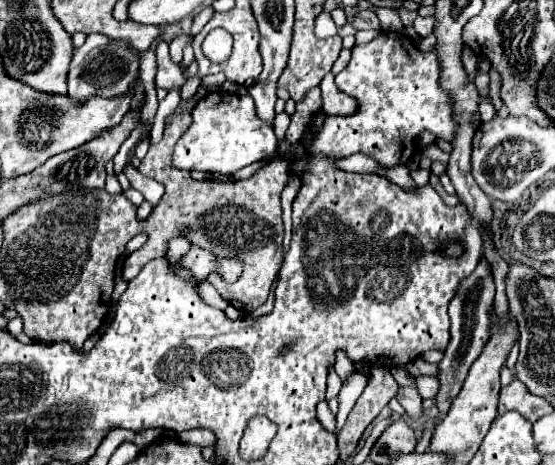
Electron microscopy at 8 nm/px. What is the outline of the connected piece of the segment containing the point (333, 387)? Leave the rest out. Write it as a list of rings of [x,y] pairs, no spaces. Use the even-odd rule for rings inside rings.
[[[332,368],[332,370],[328,372],[328,390],[326,390],[326,400],[330,400],[330,398],[338,396],[338,392],[340,392],[340,386],[342,386],[342,382],[340,382],[338,374],[334,372],[334,368]]]

